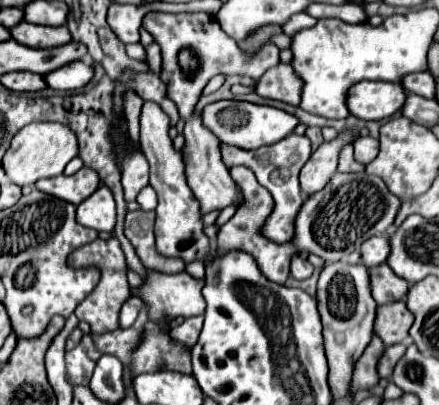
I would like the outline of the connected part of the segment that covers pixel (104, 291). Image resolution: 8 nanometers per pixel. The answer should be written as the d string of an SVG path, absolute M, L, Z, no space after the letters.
M97 238L95 242L77 248L71 256L69 256L69 264L73 268L87 268L87 266L95 266L101 272L101 280L95 286L95 290L75 308L75 316L79 320L85 320L91 326L91 332L103 334L103 332L111 332L117 328L117 316L119 316L119 308L123 306L123 302L131 296L129 294L129 284L127 284L127 262L125 262L125 254L121 250L121 244L117 238L109 238L109 240L101 240Z

